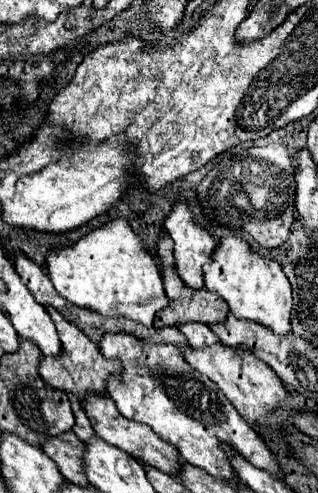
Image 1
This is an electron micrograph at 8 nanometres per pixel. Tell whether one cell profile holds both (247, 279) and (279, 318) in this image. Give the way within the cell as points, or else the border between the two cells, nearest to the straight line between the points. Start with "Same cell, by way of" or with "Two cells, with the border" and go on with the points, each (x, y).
Same cell, by way of (256, 298)

